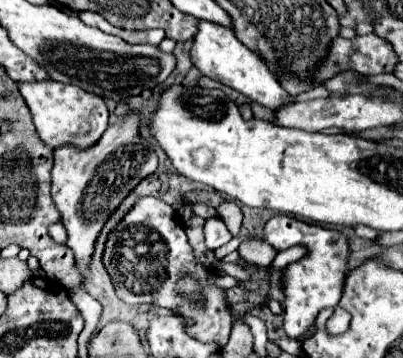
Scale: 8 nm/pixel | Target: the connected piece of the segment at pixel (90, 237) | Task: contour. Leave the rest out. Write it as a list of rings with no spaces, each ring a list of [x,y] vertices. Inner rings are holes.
[[[133,114],[119,118],[105,130],[97,144],[77,150],[75,146],[55,148],[55,166],[51,170],[51,196],[61,212],[61,224],[67,230],[67,246],[75,252],[77,266],[85,274],[93,242],[107,220],[107,216],[121,204],[121,200],[149,174],[157,170],[157,154],[151,154],[145,140],[137,136],[139,120]]]

